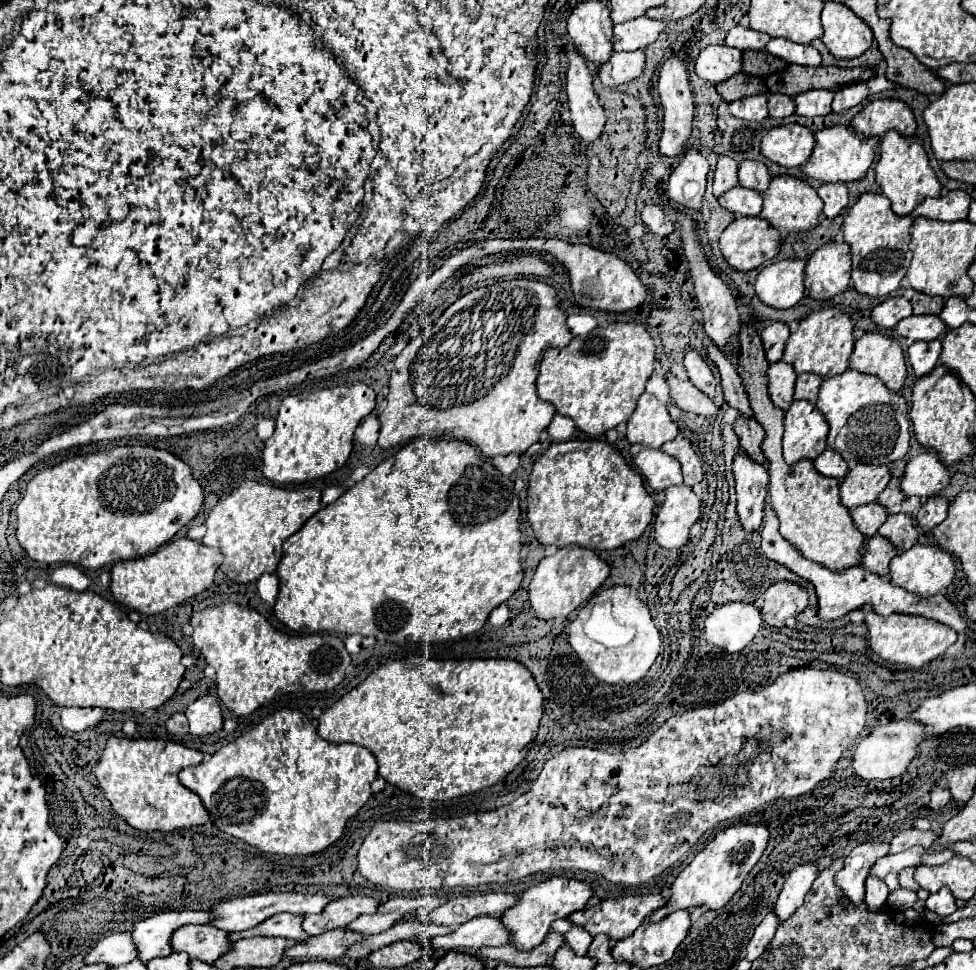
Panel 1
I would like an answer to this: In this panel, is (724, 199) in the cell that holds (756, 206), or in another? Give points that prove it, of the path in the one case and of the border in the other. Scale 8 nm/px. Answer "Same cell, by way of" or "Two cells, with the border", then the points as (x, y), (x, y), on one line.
Same cell, by way of (745, 192)

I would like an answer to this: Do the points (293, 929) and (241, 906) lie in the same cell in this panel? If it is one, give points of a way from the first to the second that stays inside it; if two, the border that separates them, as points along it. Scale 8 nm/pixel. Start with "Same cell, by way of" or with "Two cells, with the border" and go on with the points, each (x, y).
Two cells, with the border (229, 934), (231, 932), (253, 929), (262, 921), (268, 920), (278, 913), (286, 912), (302, 916)

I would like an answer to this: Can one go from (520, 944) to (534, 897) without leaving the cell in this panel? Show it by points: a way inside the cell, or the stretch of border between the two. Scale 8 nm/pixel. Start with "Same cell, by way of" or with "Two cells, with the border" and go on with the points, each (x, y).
Same cell, by way of (524, 917)

